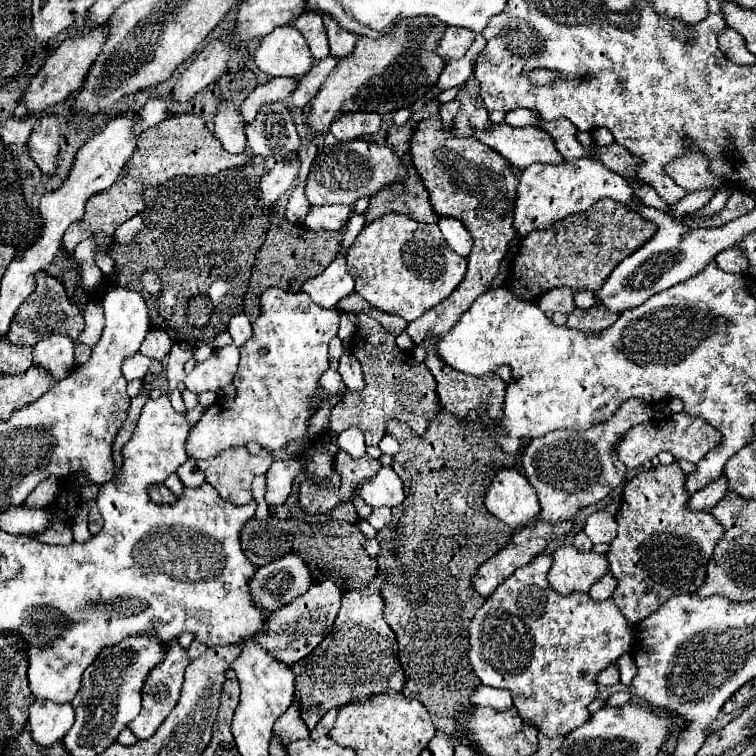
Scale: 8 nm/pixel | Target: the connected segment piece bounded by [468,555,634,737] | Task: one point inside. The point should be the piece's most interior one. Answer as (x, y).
(545, 648)

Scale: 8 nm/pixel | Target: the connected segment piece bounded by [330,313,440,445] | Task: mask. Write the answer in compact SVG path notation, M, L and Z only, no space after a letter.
M356 313L360 325L352 335L350 349L352 355L362 363L362 373L366 381L366 391L362 395L346 393L340 403L332 407L330 413L330 429L342 433L344 429L358 427L364 433L366 445L378 445L378 441L386 435L386 423L398 419L406 423L414 433L424 433L432 415L440 411L440 403L436 397L436 381L424 363L418 363L412 351L402 351L396 345L396 337L388 333L376 319L368 313Z

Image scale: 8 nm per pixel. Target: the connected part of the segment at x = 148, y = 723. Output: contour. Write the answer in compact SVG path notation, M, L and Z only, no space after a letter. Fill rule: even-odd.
M168 641L166 643L166 657L164 657L164 661L158 667L152 669L152 675L148 675L148 679L144 683L144 691L142 691L142 713L128 725L138 739L152 737L154 731L160 727L160 723L176 707L176 703L180 699L182 681L184 681L184 669L186 669L188 663L190 663L190 659L186 655L186 651L178 645L178 641Z

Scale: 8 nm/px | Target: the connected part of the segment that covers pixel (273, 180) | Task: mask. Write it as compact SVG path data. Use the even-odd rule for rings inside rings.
M292 153L292 155L288 155L286 161L276 163L272 167L272 171L264 175L264 181L260 181L262 199L258 201L258 205L262 205L262 207L276 205L278 197L292 187L294 179L298 177L300 165L302 165L302 155L300 153Z

